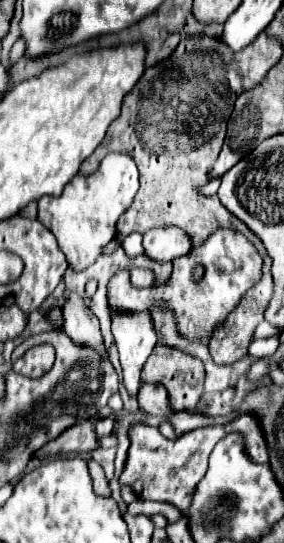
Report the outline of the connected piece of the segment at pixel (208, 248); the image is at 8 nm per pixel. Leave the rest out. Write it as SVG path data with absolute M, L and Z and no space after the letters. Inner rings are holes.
M218 229L202 245L192 249L188 255L176 257L172 261L174 269L168 283L150 289L138 289L130 283L130 273L120 269L108 281L108 313L150 313L150 307L166 307L174 313L178 333L192 341L208 345L214 329L224 323L228 313L238 305L244 293L258 283L262 257L246 237L234 229ZM196 265L204 267L204 277L194 281L192 271Z

